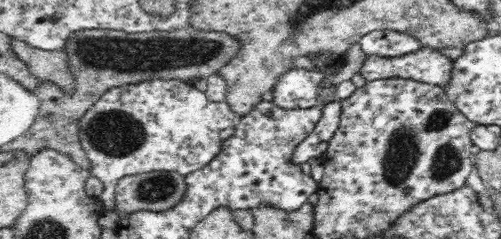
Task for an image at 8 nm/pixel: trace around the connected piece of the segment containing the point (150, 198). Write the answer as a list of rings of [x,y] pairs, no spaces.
[[[148,172],[122,177],[114,190],[115,208],[122,221],[136,211],[166,211],[180,203],[187,193],[181,173]]]

